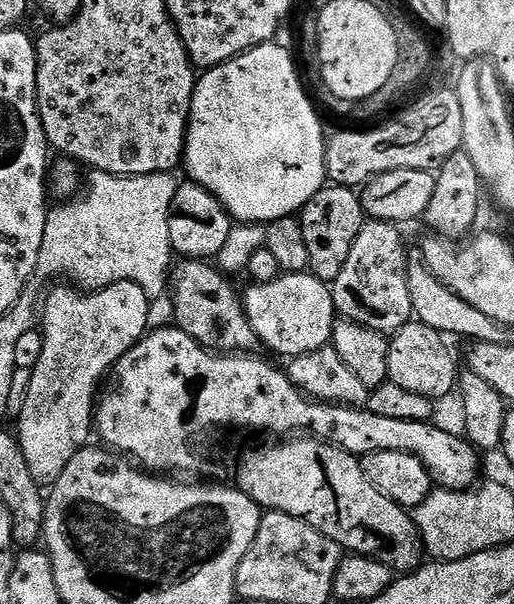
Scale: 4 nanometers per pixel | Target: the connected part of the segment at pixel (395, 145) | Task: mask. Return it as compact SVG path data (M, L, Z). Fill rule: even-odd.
M454 90L423 95L396 119L390 119L384 127L372 131L339 131L327 139L325 169L334 186L359 189L373 177L393 169L430 171L463 147L461 104Z

